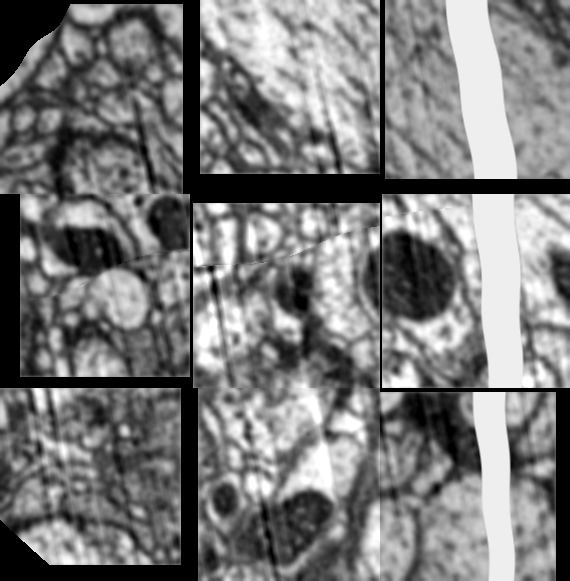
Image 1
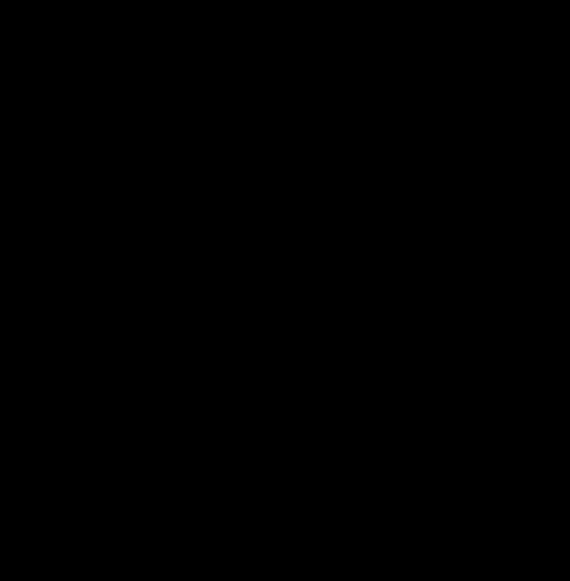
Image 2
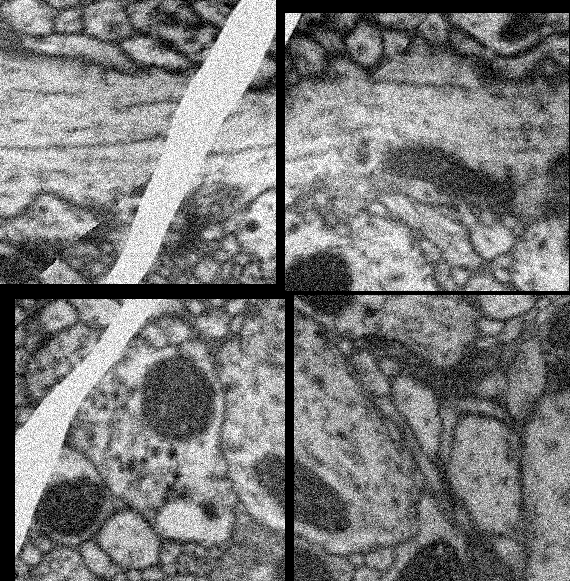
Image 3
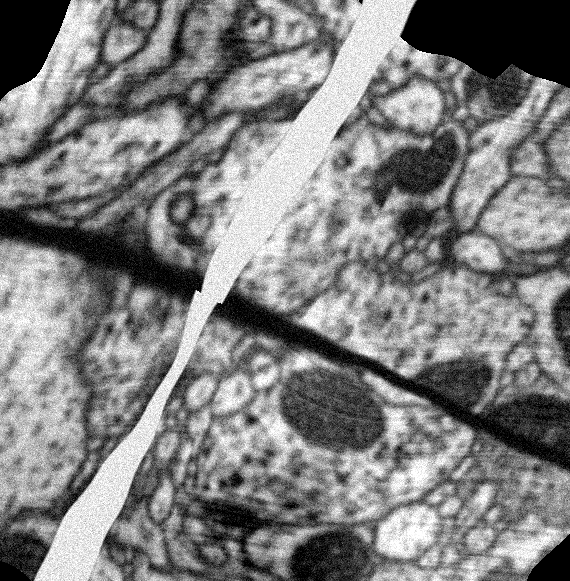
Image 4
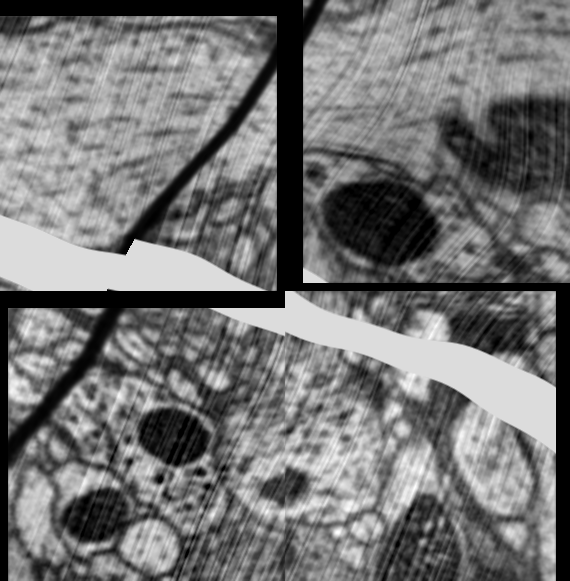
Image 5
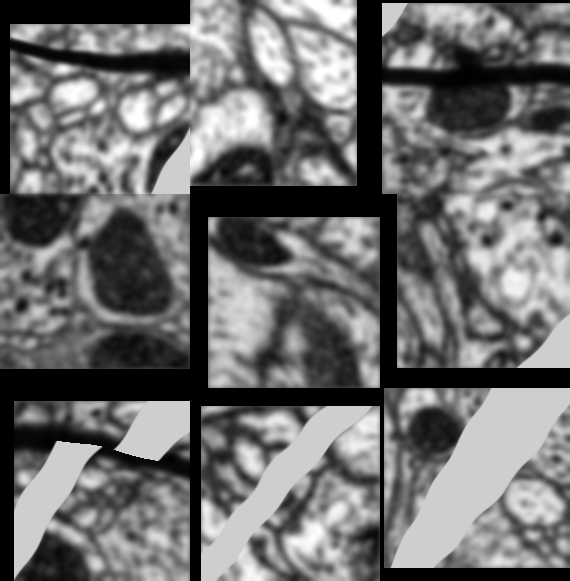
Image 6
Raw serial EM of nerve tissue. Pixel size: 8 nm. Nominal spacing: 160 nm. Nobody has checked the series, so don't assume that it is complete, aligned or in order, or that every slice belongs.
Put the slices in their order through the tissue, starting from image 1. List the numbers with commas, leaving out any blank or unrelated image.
1, 5, 3, 4, 6

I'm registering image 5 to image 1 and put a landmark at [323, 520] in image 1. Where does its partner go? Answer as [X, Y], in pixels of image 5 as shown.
[438, 508]

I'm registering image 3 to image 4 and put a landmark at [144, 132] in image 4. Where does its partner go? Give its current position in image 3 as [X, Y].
[351, 123]

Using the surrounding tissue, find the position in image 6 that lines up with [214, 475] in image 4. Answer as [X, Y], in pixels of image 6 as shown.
[76, 138]

